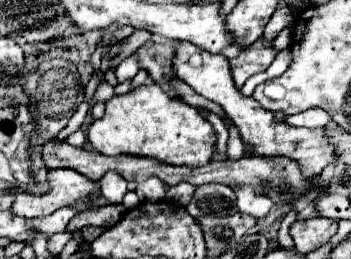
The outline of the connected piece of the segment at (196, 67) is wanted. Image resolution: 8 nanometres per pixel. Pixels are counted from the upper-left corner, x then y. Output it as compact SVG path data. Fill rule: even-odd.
M173 42L175 56L173 56L173 72L187 82L197 94L205 96L207 100L217 102L225 114L233 120L233 124L239 128L239 134L243 142L251 144L255 148L255 154L259 156L287 156L301 164L305 176L321 174L327 160L333 156L333 144L329 142L325 130L331 128L295 128L285 122L275 122L273 112L261 108L253 96L243 96L241 90L235 86L231 76L229 58L221 54L207 54L199 46L193 46L191 42Z

